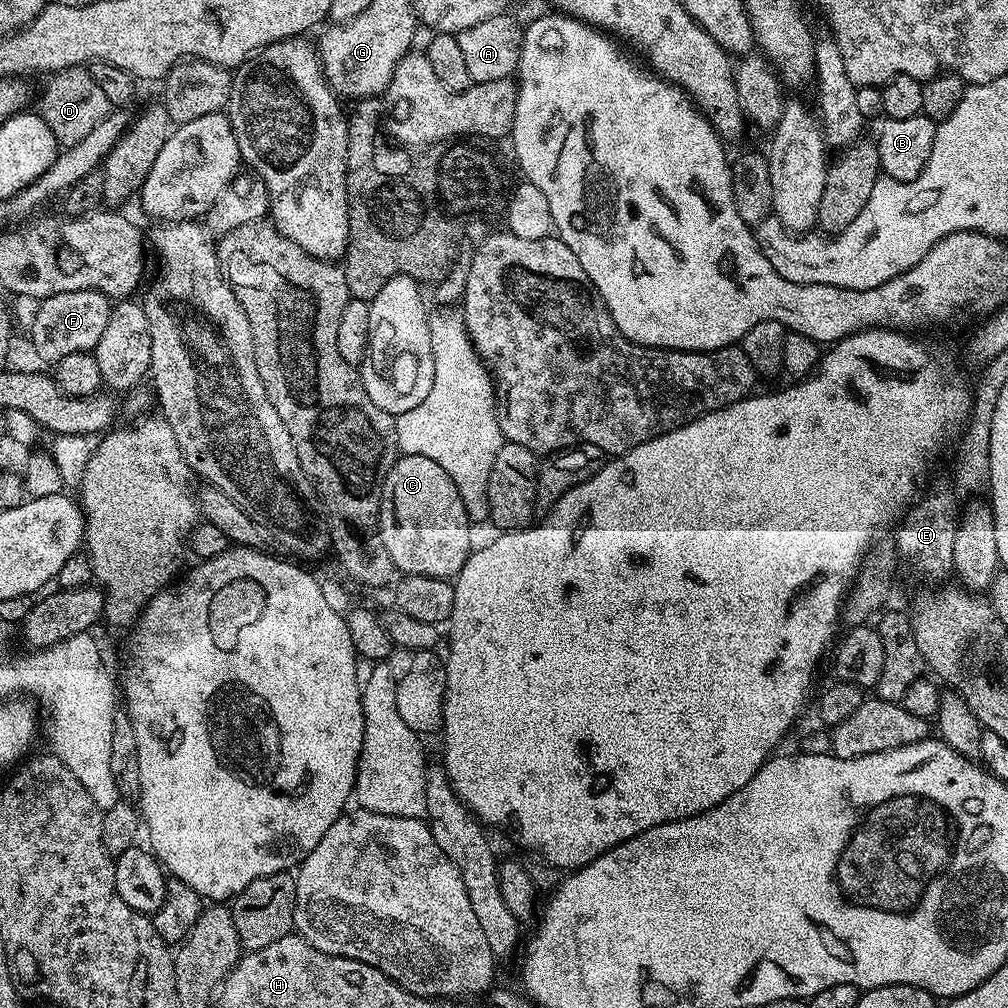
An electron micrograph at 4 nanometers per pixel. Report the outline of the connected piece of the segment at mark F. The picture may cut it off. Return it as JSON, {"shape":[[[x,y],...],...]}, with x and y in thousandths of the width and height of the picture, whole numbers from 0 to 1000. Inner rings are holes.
{"shape":[[[69,288],[65,292],[54,292],[50,296],[39,299],[35,303],[36,311],[32,313],[32,345],[44,357],[55,359],[65,355],[65,351],[77,351],[78,349],[91,349],[97,343],[97,335],[101,335],[101,330],[105,328],[105,319],[109,319],[109,312],[111,311],[112,299],[108,295],[102,294],[99,290],[93,288]]]}

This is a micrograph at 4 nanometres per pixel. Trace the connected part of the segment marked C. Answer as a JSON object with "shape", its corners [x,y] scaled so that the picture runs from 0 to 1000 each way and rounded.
{"shape":[[[394,451],[377,487],[375,523],[383,547],[397,569],[447,576],[470,547],[470,521],[464,515],[462,502],[458,502],[458,490],[454,490],[446,470],[431,454]]]}

